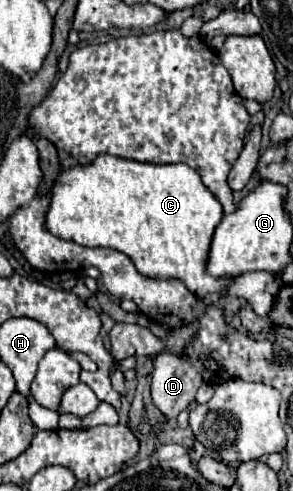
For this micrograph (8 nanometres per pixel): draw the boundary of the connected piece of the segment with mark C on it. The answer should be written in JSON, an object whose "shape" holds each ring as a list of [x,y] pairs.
{"shape":[[[98,155],[92,165],[72,167],[60,173],[52,189],[52,203],[46,215],[46,227],[52,235],[74,241],[84,247],[112,247],[126,253],[136,269],[152,279],[180,279],[194,295],[226,291],[234,277],[212,277],[206,271],[210,241],[216,225],[224,217],[218,197],[214,197],[194,169],[186,163],[154,165],[130,161],[114,155]]]}

